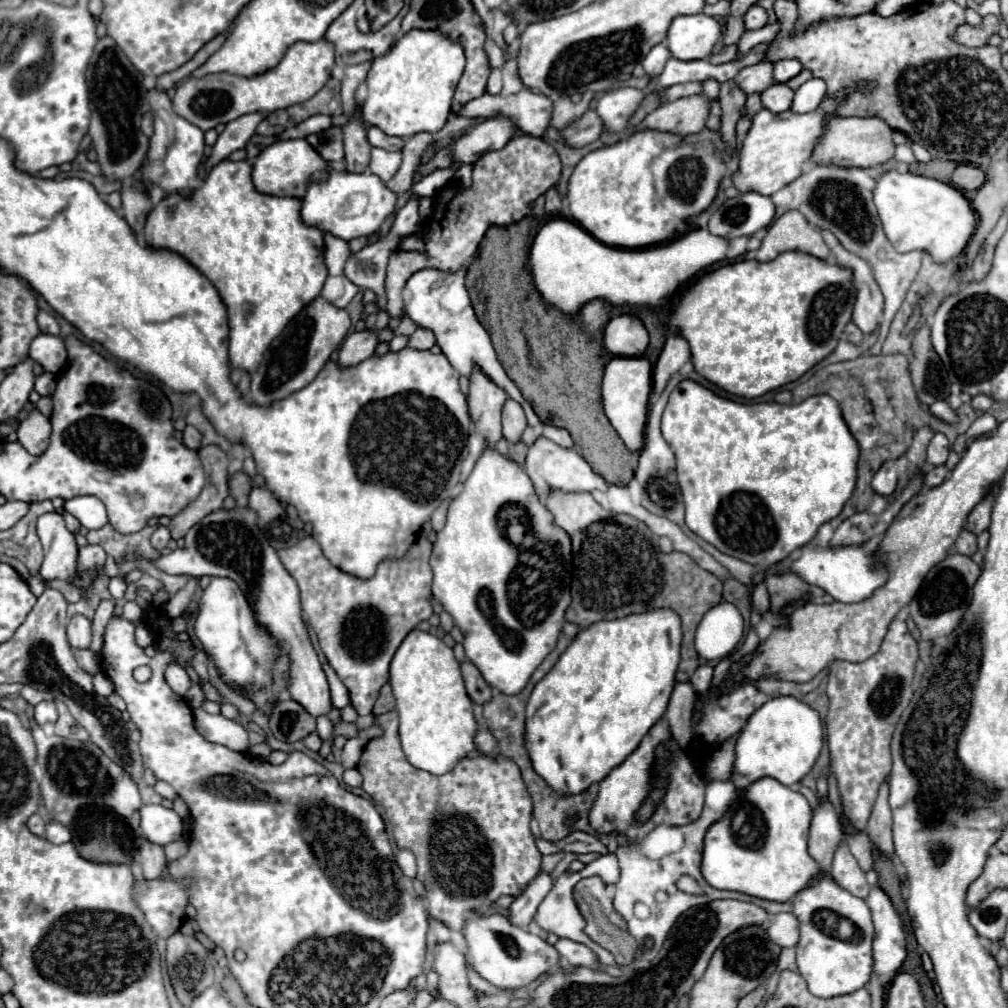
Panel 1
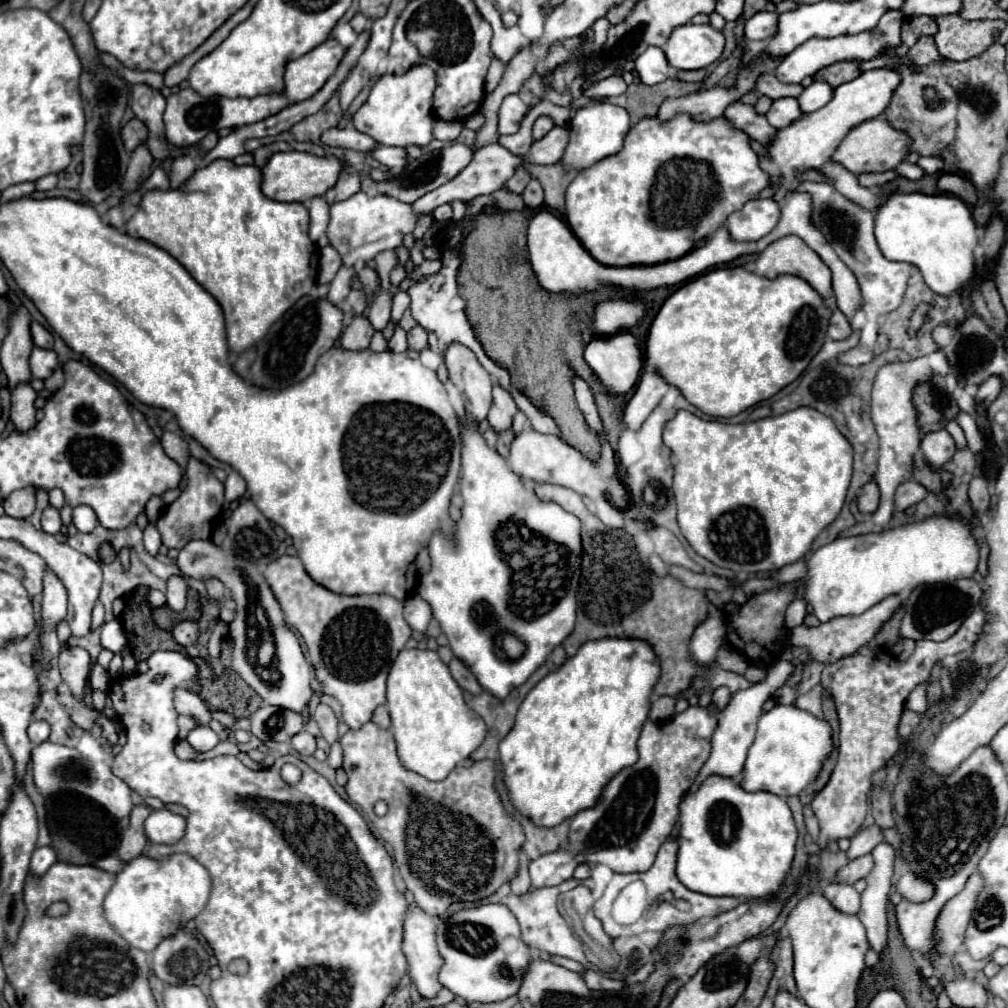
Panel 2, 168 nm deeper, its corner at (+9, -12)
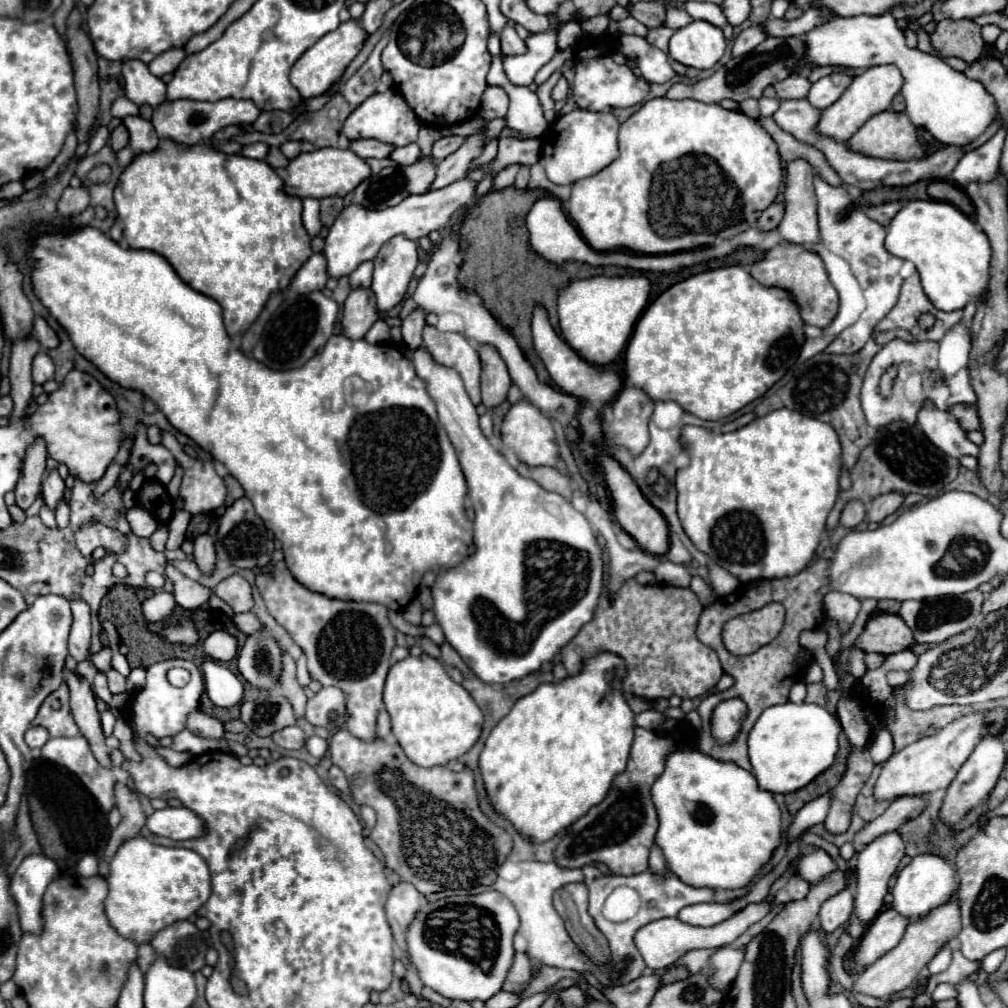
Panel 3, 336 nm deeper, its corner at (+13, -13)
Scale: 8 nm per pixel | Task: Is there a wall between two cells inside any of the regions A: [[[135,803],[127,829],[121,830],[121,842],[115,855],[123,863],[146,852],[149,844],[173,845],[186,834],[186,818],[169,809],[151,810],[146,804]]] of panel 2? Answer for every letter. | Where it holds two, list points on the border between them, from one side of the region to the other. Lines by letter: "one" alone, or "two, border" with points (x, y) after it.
A: two, border (151, 810), (143, 823), (143, 831), (149, 843)

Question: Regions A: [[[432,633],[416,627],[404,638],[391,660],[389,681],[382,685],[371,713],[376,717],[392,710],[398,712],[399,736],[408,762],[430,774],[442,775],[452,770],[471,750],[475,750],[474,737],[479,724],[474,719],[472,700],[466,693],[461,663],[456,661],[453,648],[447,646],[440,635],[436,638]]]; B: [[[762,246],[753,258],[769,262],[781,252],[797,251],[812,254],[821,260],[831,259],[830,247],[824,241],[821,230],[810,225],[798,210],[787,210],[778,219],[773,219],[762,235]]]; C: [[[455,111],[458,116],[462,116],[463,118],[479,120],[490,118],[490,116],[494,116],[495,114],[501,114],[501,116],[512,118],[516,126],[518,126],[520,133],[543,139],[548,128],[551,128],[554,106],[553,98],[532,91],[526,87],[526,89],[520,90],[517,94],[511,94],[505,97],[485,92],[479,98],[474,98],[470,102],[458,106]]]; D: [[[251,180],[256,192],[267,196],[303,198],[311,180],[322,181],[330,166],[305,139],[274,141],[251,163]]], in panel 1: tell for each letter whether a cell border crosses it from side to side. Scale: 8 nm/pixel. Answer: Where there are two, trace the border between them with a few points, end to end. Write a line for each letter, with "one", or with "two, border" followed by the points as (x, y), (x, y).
A: two, border (389, 681), (393, 695), (395, 709)
B: one
C: one
D: one

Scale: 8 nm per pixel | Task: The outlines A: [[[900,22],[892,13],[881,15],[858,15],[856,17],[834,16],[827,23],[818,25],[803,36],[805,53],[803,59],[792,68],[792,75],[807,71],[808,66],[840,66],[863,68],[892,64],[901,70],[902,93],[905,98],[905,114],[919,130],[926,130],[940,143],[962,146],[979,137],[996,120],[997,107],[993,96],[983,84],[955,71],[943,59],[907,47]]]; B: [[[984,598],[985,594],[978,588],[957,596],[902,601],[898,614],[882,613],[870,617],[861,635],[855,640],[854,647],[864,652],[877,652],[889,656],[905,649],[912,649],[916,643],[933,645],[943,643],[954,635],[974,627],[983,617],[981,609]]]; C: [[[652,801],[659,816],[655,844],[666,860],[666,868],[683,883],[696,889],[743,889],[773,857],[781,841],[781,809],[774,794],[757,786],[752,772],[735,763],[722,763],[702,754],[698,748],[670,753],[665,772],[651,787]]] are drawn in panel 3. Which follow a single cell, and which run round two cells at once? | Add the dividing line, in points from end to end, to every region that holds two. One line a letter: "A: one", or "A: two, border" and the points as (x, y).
A: one
B: two, border (898, 613), (912, 633), (915, 643)
C: one

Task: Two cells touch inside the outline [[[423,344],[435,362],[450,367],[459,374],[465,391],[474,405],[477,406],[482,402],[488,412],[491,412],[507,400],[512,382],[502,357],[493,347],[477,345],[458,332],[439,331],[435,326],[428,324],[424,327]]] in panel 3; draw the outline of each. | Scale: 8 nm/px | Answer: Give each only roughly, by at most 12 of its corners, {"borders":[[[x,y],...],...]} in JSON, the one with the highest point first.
{"borders":[[[424,327],[435,362],[459,374],[471,402],[482,402],[477,344],[458,332]],[[477,346],[482,403],[491,412],[507,400],[512,382],[498,352]]]}

